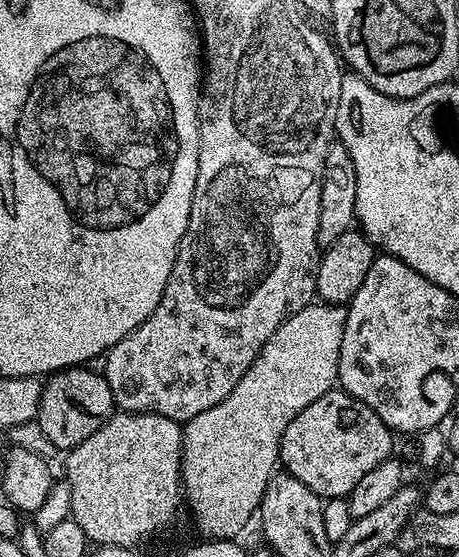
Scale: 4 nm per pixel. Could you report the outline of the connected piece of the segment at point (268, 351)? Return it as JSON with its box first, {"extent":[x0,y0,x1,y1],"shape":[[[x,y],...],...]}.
{"extent":[181,303,347,541],"shape":[[[326,303],[306,305],[304,309],[297,311],[289,319],[285,319],[285,323],[281,323],[281,327],[277,327],[277,331],[273,331],[273,335],[269,335],[265,347],[261,347],[261,351],[257,355],[255,362],[249,367],[249,371],[245,371],[245,375],[241,375],[241,383],[237,383],[237,387],[233,387],[233,391],[229,391],[229,395],[225,395],[225,399],[221,399],[221,403],[217,403],[217,407],[209,407],[209,411],[201,411],[201,415],[193,415],[193,419],[189,419],[183,425],[181,484],[183,486],[183,497],[185,498],[186,508],[187,505],[191,508],[191,517],[195,520],[196,527],[199,528],[200,534],[198,536],[200,538],[214,539],[216,541],[238,538],[240,536],[238,533],[250,521],[253,521],[253,518],[258,514],[259,504],[265,495],[265,487],[277,469],[279,444],[285,435],[285,427],[289,427],[289,423],[293,423],[293,419],[297,415],[301,415],[301,411],[305,411],[305,407],[309,407],[309,403],[317,403],[317,399],[321,399],[321,395],[325,395],[331,389],[336,388],[339,379],[341,335],[345,335],[346,318],[347,310],[341,305],[328,305]]]}

